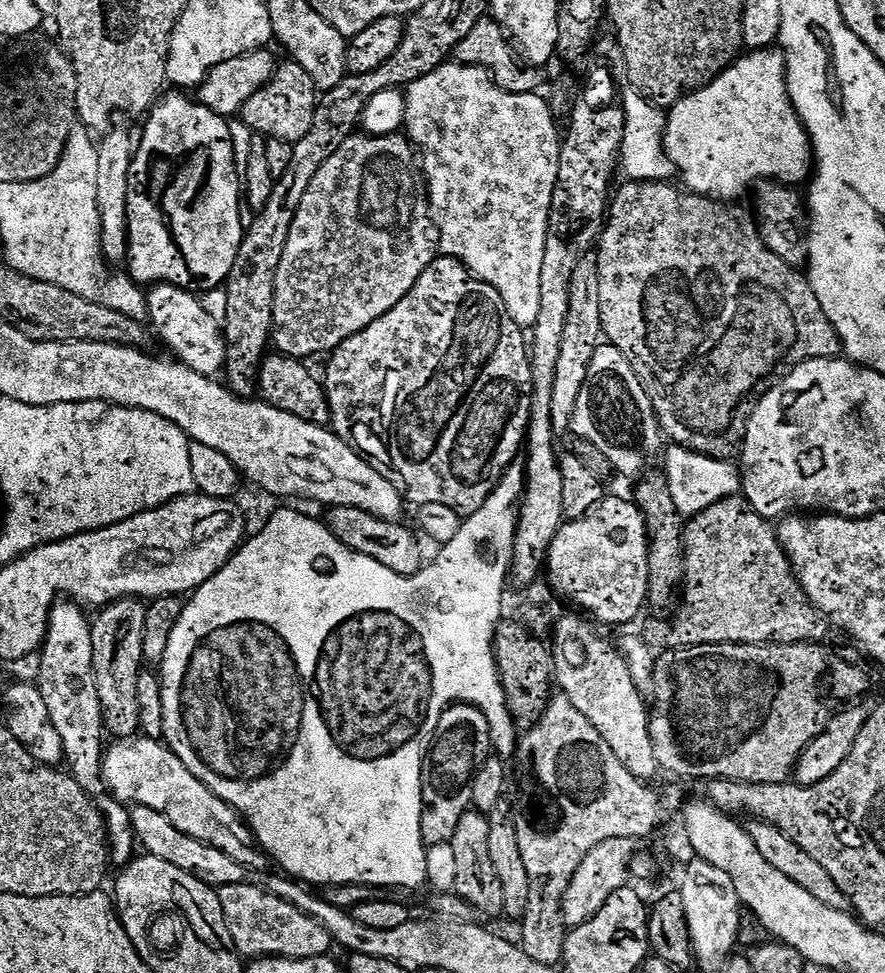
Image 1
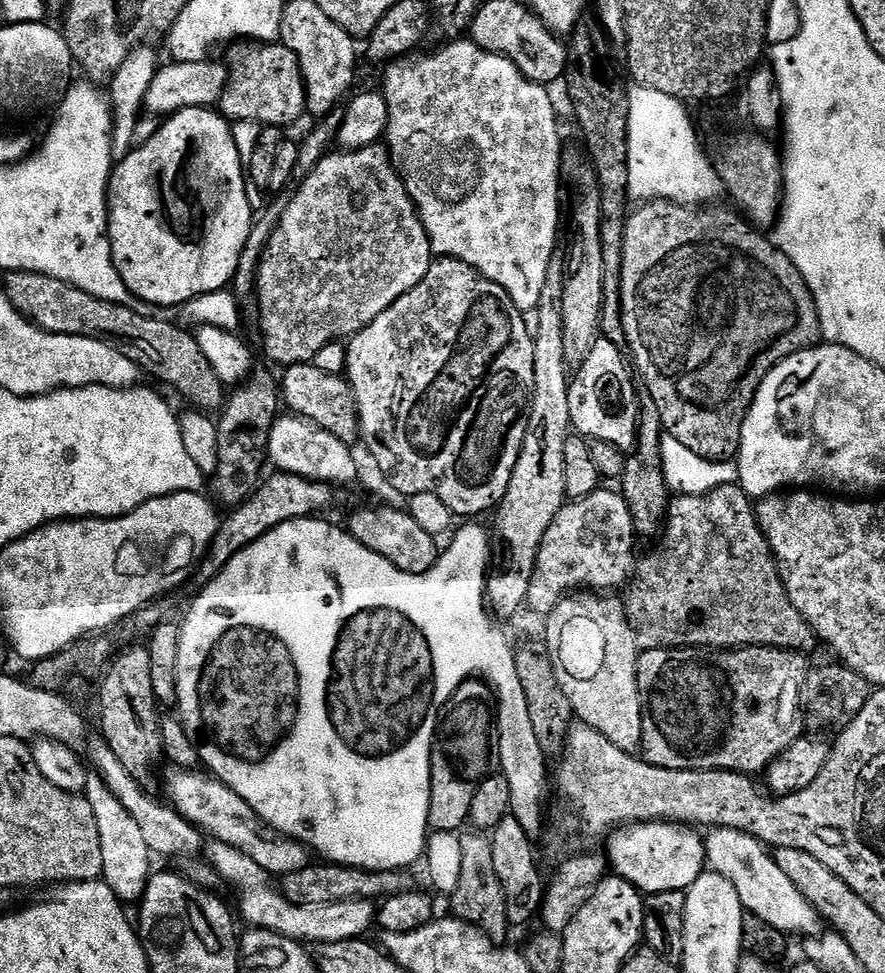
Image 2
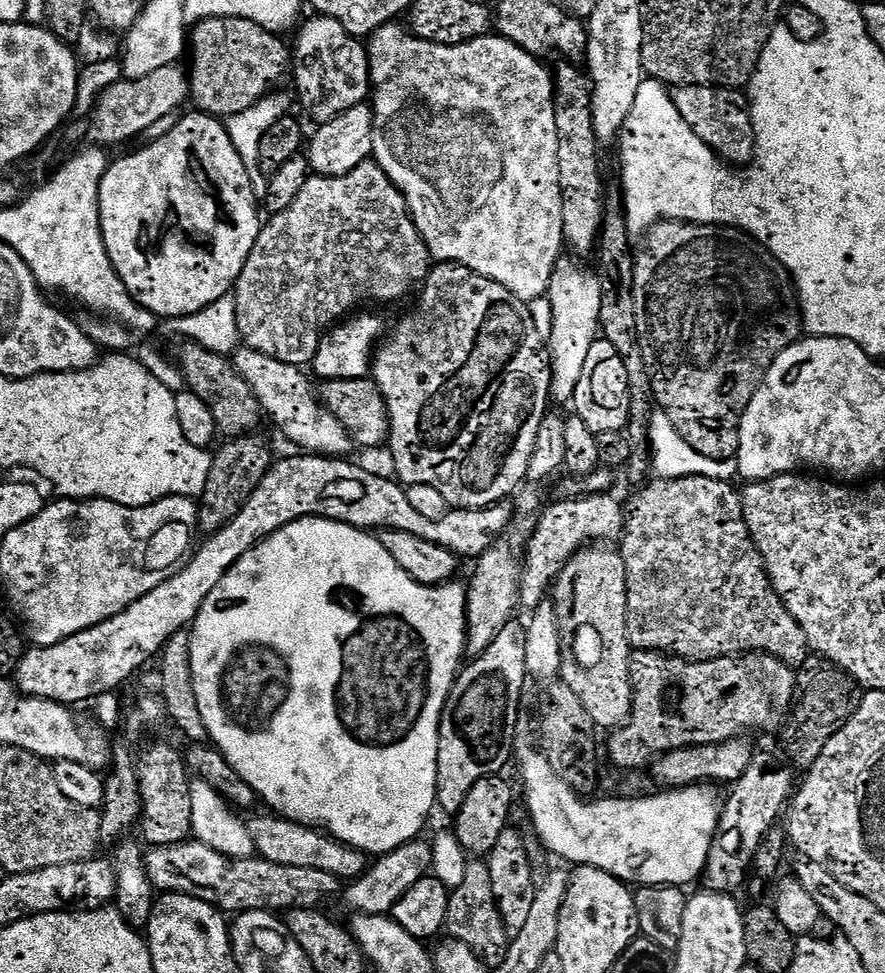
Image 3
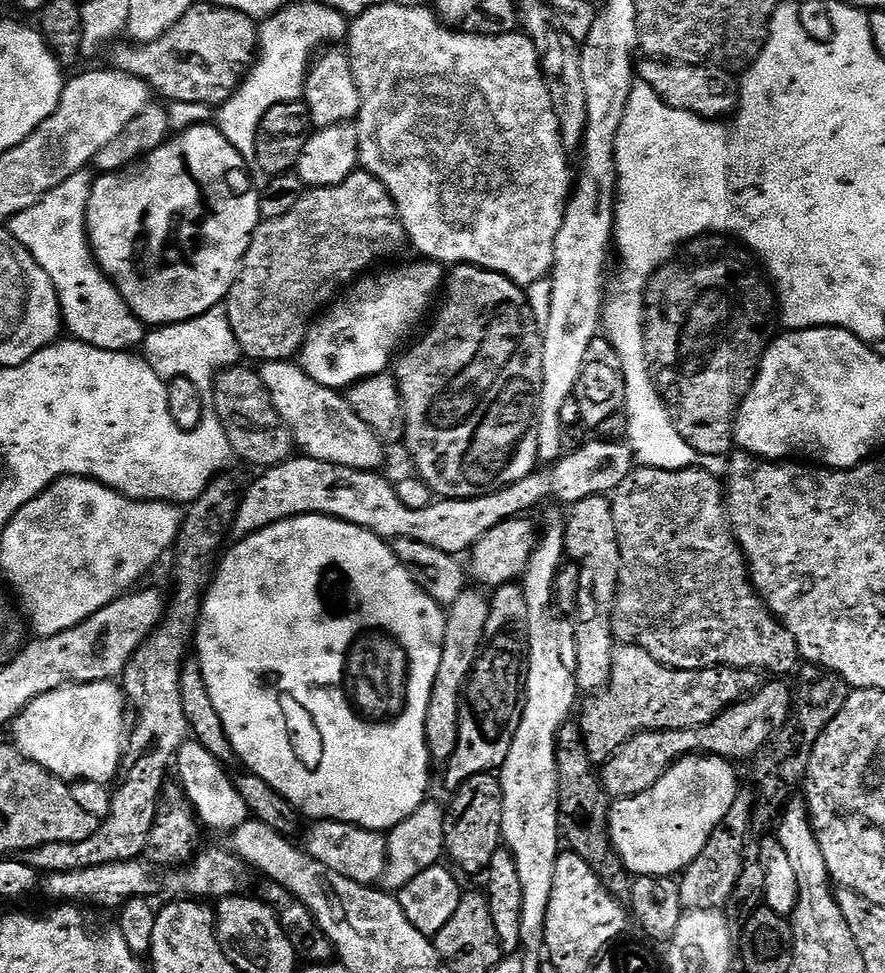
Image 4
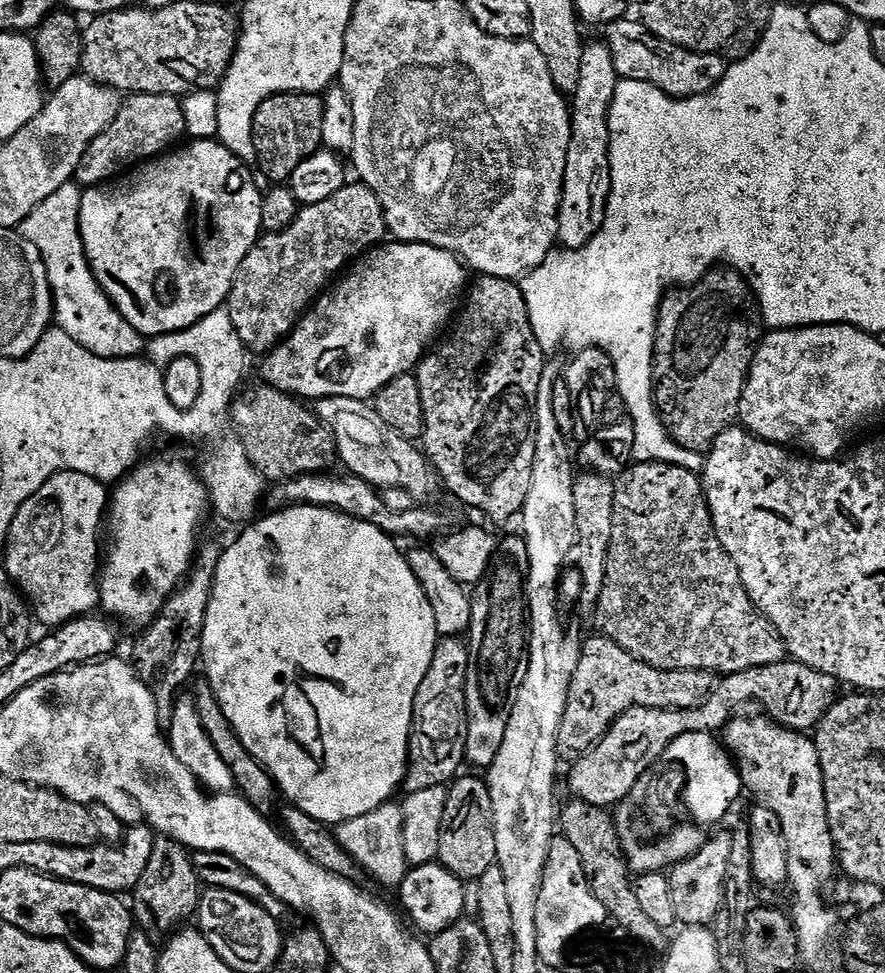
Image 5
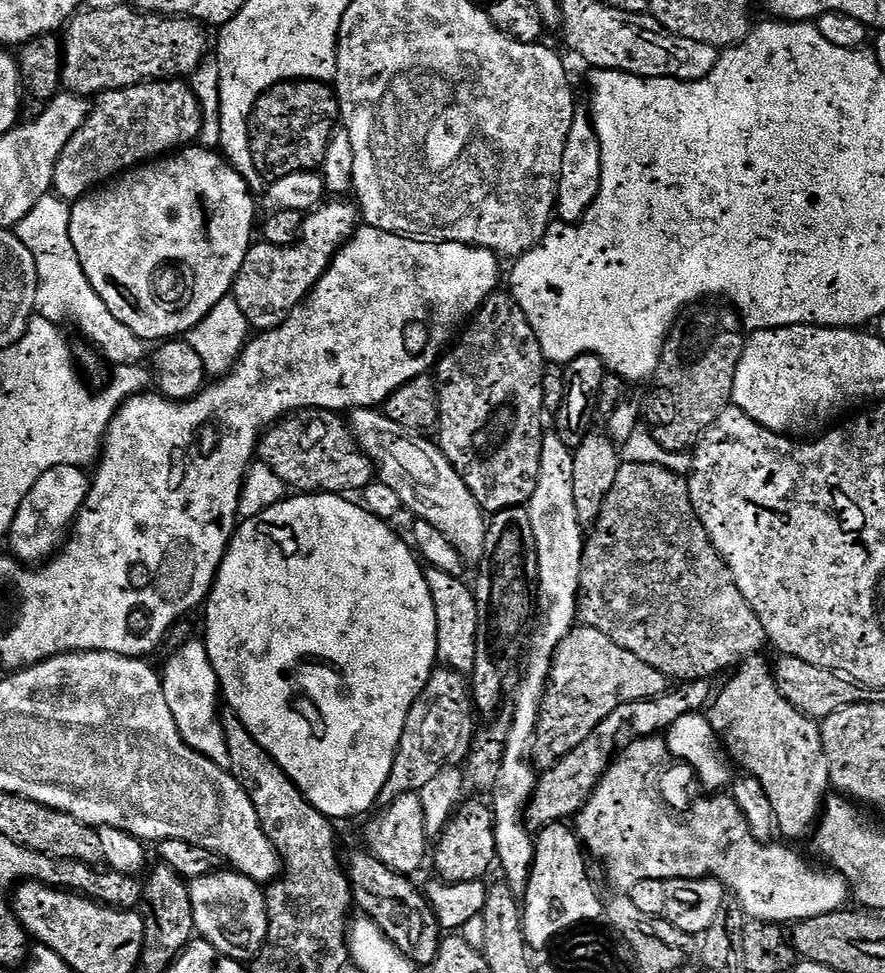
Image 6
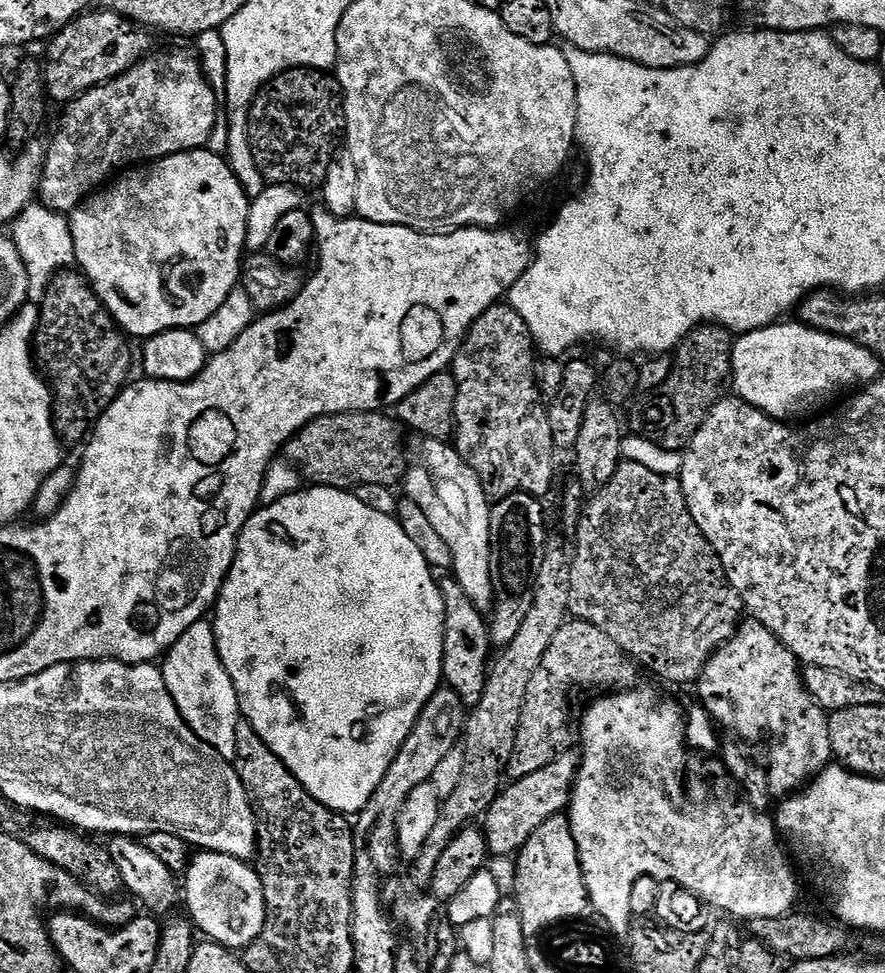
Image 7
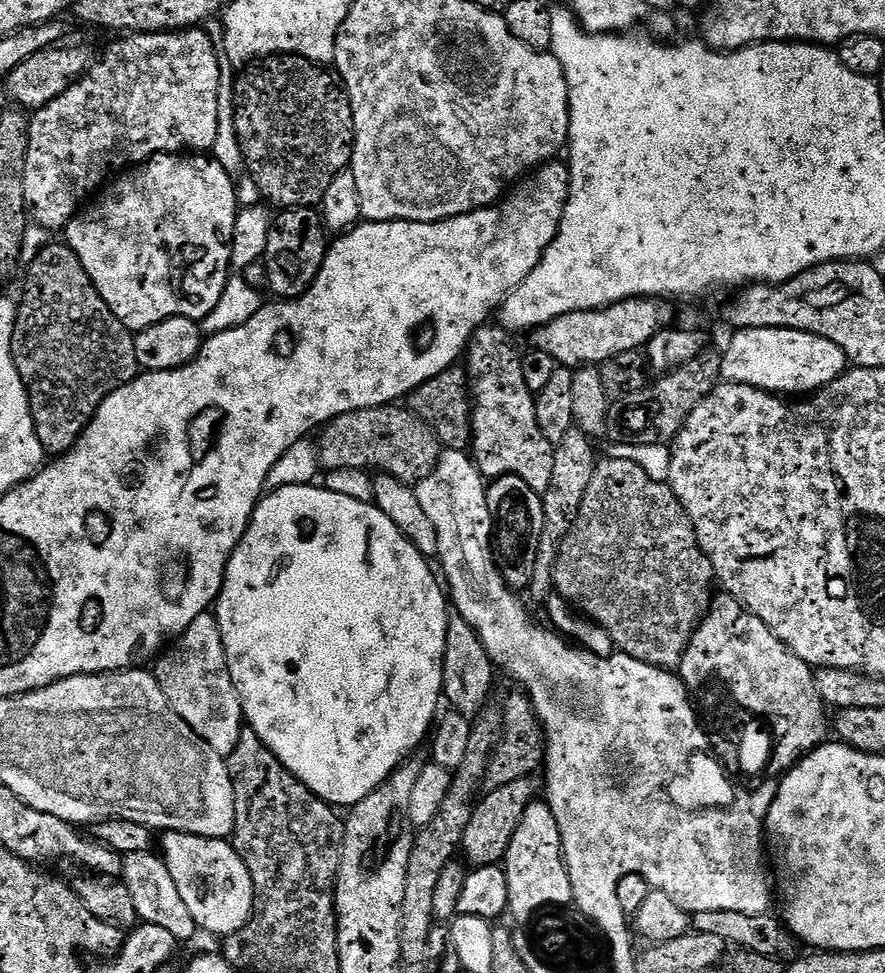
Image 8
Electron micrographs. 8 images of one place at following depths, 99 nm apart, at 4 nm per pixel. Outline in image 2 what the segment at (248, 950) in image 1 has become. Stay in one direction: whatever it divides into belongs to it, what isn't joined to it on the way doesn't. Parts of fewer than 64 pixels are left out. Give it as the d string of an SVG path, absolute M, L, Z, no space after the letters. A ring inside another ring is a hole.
M213 843L209 859L225 881L233 880L240 891L240 912L244 920L252 928L264 928L267 932L276 932L280 936L288 936L291 940L309 942L316 940L317 945L343 940L361 939L377 923L378 908L371 899L352 899L338 901L337 904L310 905L300 907L285 898L277 881L254 858L247 856L229 844Z

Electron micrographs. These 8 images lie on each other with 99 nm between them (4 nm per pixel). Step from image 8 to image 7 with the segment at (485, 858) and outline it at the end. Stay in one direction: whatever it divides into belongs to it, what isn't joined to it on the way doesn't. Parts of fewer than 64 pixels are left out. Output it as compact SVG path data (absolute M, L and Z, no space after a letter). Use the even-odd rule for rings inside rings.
M572 754L559 756L550 766L542 766L534 774L526 774L526 778L513 780L498 794L498 798L488 808L482 817L482 831L488 851L493 857L515 857L522 846L546 822L546 818L561 815L567 809L569 800L572 799L572 786L576 783L578 760Z

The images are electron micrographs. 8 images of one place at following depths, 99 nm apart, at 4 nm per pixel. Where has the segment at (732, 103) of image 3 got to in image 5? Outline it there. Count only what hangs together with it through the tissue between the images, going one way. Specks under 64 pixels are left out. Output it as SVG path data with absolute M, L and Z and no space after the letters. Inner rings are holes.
M623 18L606 28L606 45L620 78L653 84L668 96L705 96L724 76L726 61L709 52L691 52L658 38L639 19Z

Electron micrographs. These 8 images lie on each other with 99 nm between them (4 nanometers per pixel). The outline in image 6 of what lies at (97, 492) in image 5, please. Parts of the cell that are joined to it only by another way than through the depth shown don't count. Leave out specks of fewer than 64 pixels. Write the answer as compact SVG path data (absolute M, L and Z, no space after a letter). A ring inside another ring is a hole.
M67 464L54 466L54 470L46 470L46 474L38 478L30 494L26 494L12 523L10 545L12 544L11 551L17 561L25 560L28 563L25 565L28 566L39 565L47 561L63 545L88 497L90 476L84 472L87 471L83 467L75 468Z

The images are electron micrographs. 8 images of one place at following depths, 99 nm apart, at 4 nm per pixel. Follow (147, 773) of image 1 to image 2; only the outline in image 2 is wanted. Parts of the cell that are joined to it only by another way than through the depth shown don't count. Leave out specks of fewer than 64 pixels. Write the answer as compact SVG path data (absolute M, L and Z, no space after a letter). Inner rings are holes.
M172 770L168 776L168 792L173 800L171 803L175 805L181 816L205 831L208 829L214 832L215 839L219 843L229 844L242 850L274 878L294 874L295 871L302 870L310 864L309 849L303 844L291 840L288 836L269 834L262 827L260 817L240 795L234 794L225 784L211 775L195 776L195 774L196 772L192 770Z

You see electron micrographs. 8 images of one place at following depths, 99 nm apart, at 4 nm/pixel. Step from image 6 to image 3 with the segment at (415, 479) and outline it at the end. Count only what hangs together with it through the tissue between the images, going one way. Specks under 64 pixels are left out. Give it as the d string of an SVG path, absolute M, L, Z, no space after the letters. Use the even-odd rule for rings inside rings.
M240 346L234 352L234 363L238 374L246 378L248 385L254 390L263 415L276 423L276 428L288 440L297 444L297 449L308 454L329 458L344 458L354 448L348 431L330 414L325 404L320 403L317 389L308 381L309 373L303 367L278 362L278 358L270 358L270 354L262 354L253 348Z

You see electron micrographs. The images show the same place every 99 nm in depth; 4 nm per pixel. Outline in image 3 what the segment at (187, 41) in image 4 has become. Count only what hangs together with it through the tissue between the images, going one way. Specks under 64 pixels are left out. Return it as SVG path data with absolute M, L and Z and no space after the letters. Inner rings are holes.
M211 16L209 20L199 21L190 32L190 96L193 101L196 99L195 107L209 116L227 118L242 114L242 110L250 110L250 106L264 99L275 89L272 87L290 72L290 48L280 39L277 33L266 30L258 22L250 22L246 18Z

